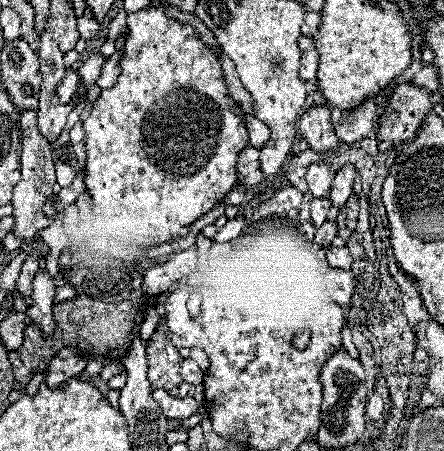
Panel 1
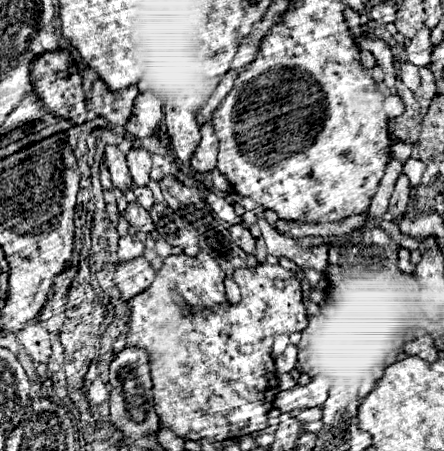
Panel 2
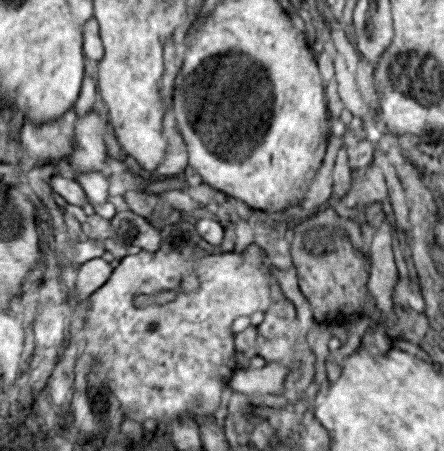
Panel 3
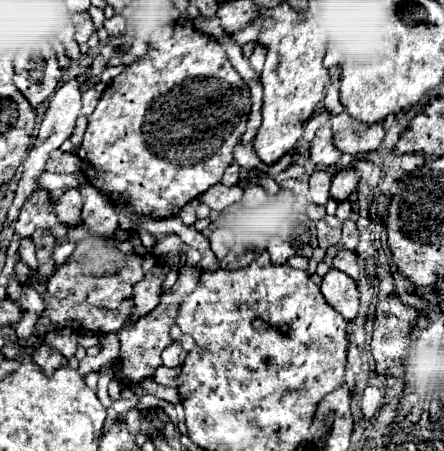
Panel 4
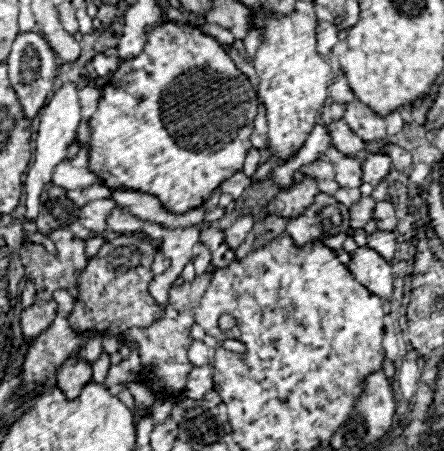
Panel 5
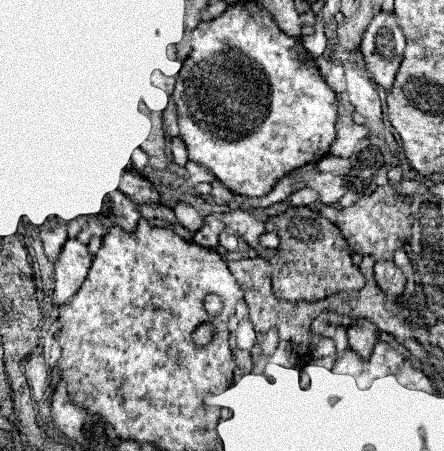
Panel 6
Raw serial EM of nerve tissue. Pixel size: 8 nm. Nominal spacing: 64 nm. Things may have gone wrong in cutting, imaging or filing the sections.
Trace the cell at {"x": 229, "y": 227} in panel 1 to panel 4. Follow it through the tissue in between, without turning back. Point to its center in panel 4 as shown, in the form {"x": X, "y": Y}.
{"x": 254, "y": 196}

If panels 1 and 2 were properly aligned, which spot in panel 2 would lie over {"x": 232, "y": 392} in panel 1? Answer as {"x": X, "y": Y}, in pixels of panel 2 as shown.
{"x": 243, "y": 380}

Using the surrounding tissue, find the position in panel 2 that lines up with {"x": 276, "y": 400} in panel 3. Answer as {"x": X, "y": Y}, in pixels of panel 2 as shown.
{"x": 324, "y": 412}

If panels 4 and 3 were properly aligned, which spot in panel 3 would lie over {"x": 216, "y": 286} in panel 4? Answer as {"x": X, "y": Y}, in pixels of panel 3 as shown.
{"x": 218, "y": 267}

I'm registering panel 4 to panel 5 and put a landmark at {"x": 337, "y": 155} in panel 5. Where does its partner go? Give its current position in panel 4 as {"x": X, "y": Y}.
{"x": 313, "y": 171}

